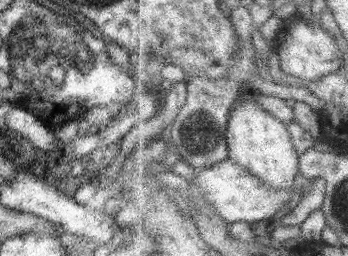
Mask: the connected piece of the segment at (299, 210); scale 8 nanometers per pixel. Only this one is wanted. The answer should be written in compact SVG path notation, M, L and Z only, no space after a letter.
M323 177L316 178L313 189L304 195L303 200L296 206L290 214L286 214L281 219L282 226L302 226L304 221L316 211L323 209L324 202L328 197L328 182Z

